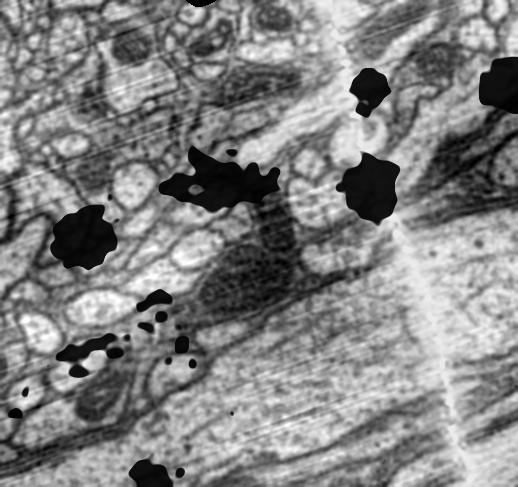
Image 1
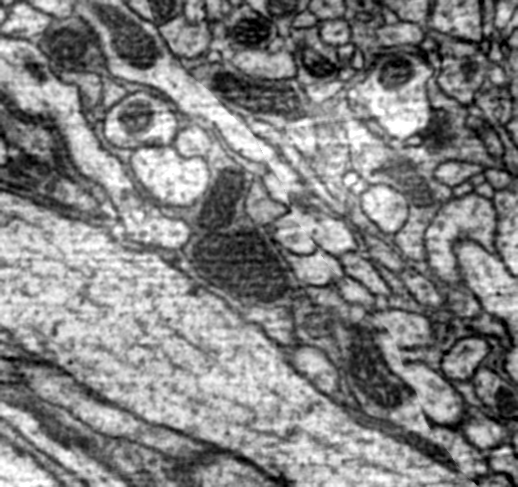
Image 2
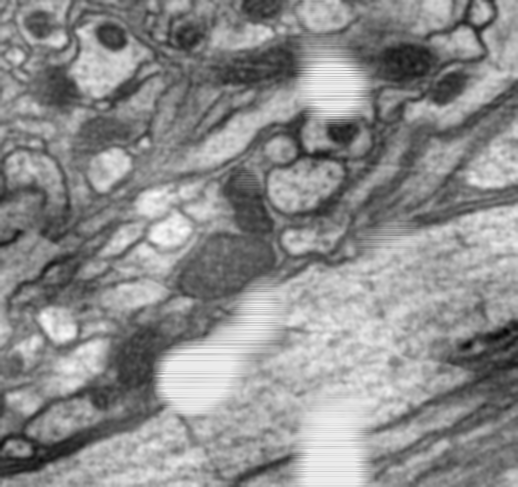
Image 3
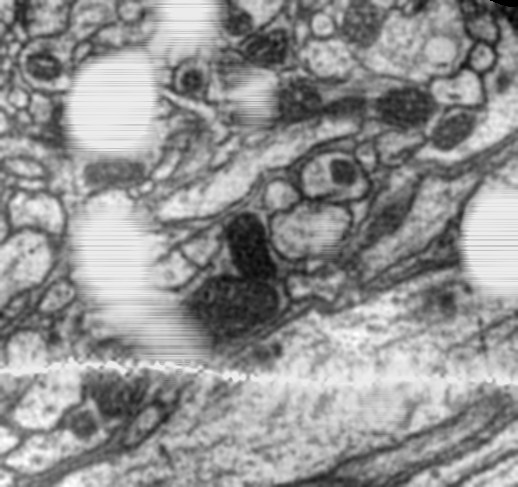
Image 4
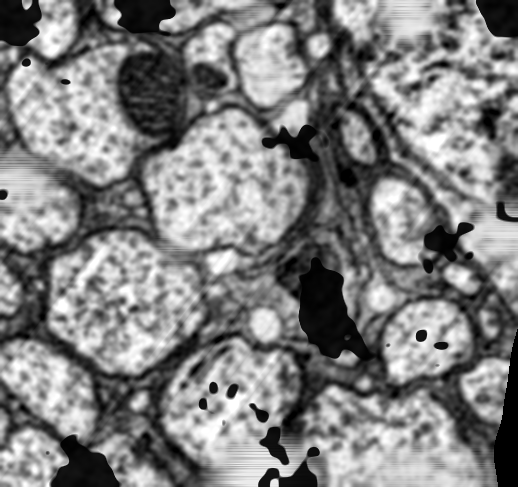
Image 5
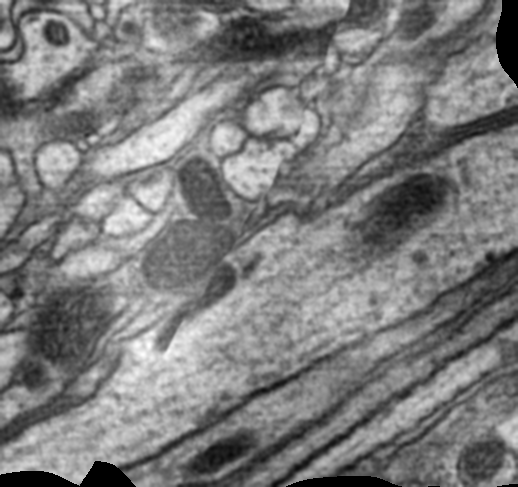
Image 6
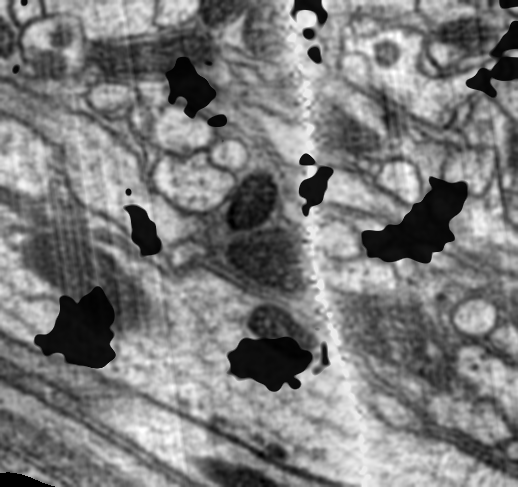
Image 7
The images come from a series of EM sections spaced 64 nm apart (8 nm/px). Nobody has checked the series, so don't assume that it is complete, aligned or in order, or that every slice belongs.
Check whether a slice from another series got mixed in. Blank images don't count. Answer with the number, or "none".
5

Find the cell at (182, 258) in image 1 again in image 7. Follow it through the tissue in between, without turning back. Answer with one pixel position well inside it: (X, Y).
(337, 238)

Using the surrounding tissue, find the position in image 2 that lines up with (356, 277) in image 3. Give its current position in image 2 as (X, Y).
(110, 264)

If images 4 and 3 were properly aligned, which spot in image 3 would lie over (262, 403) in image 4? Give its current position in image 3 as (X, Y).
(280, 372)

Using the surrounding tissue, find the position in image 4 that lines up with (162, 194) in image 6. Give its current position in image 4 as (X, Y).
(208, 248)

